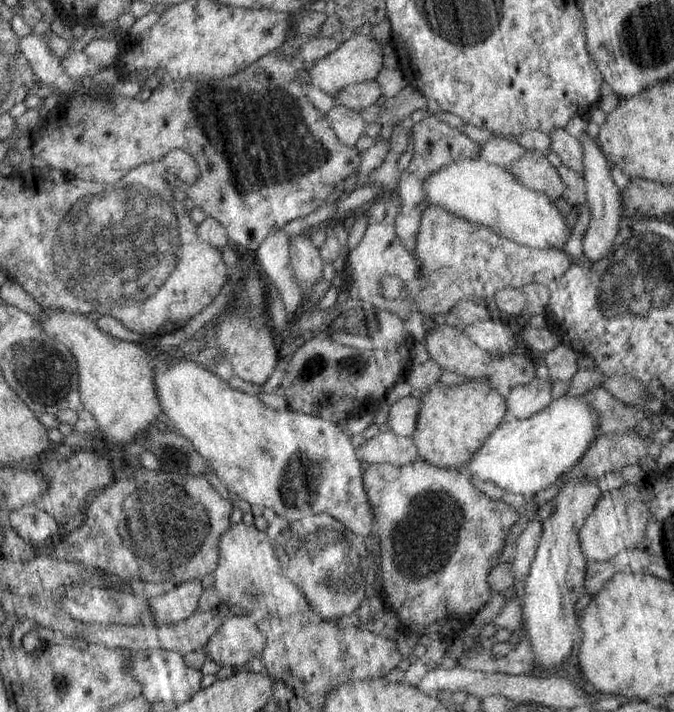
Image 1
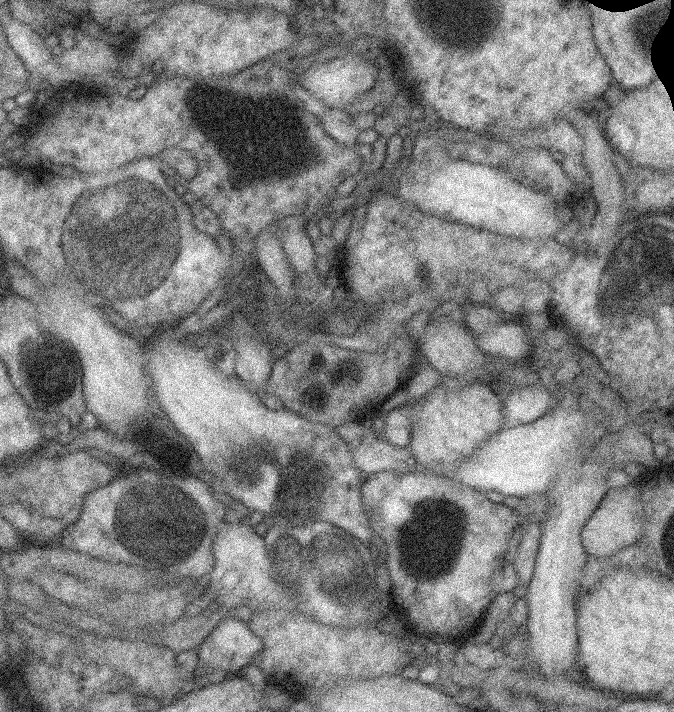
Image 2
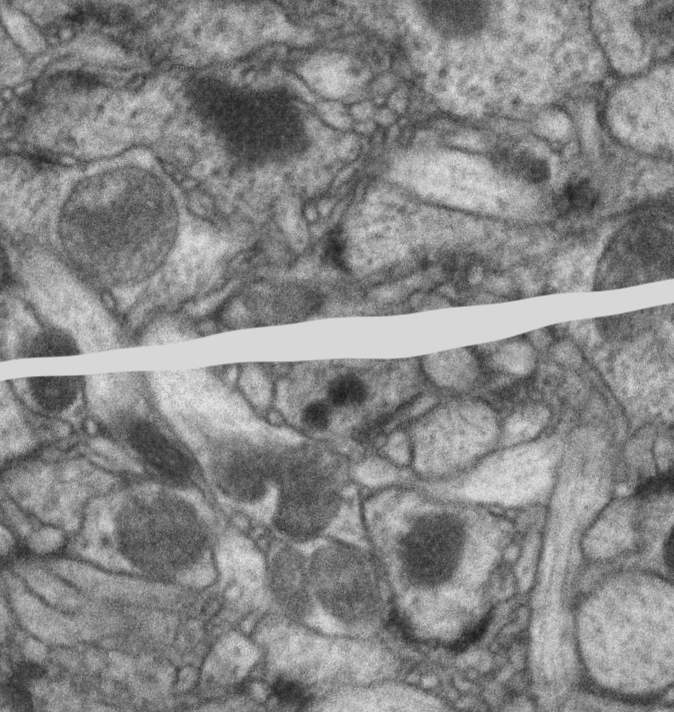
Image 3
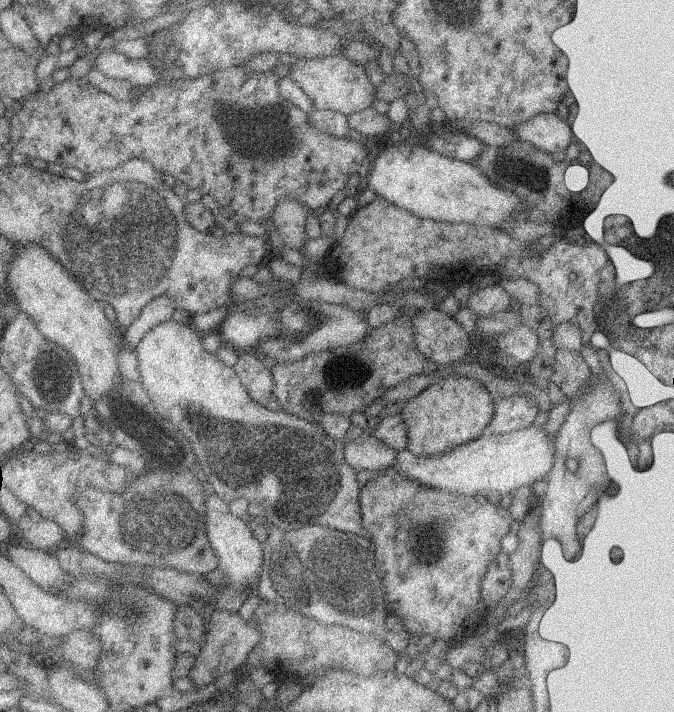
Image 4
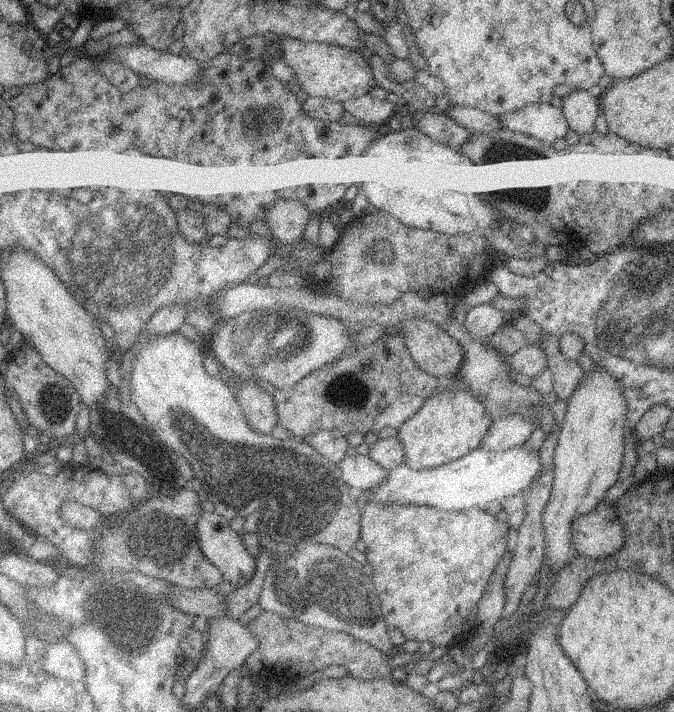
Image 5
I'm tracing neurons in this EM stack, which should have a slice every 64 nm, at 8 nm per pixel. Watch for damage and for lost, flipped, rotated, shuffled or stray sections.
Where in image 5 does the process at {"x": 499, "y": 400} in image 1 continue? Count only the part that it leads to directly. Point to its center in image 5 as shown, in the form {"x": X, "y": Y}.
{"x": 450, "y": 425}

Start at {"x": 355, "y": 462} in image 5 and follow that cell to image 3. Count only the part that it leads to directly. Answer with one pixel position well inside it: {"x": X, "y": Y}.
{"x": 373, "y": 472}

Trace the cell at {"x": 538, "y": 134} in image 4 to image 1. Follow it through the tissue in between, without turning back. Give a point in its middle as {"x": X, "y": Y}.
{"x": 569, "y": 151}

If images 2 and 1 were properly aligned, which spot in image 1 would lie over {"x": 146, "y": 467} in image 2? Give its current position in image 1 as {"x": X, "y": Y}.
{"x": 148, "y": 467}

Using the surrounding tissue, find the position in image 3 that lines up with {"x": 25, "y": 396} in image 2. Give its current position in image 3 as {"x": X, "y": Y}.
{"x": 26, "y": 402}

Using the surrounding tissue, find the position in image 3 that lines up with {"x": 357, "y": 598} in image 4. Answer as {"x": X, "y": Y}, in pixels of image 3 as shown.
{"x": 359, "y": 608}

